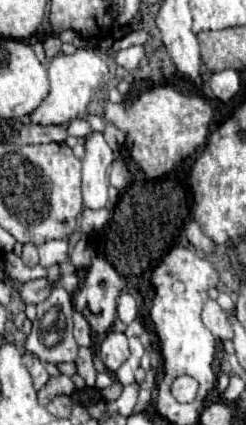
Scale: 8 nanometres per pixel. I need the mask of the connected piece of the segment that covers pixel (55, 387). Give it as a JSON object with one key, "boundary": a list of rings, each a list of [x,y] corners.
{"boundary":[[[59,375],[59,377],[51,377],[49,383],[39,391],[39,403],[41,405],[47,405],[55,395],[63,395],[71,391],[71,379],[67,375]]]}

